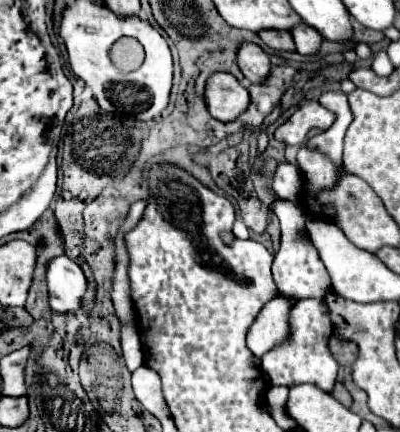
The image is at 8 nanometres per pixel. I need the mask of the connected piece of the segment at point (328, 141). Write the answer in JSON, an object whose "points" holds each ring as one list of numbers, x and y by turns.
{"points":[[341,117,339,121,335,121,327,131,311,137,307,141,309,147,321,151,323,155,327,155,327,159,331,159,331,163,341,171,345,169,343,167,343,161,341,161,341,151,343,151,343,137,345,137,345,131,349,127,349,117]]}

